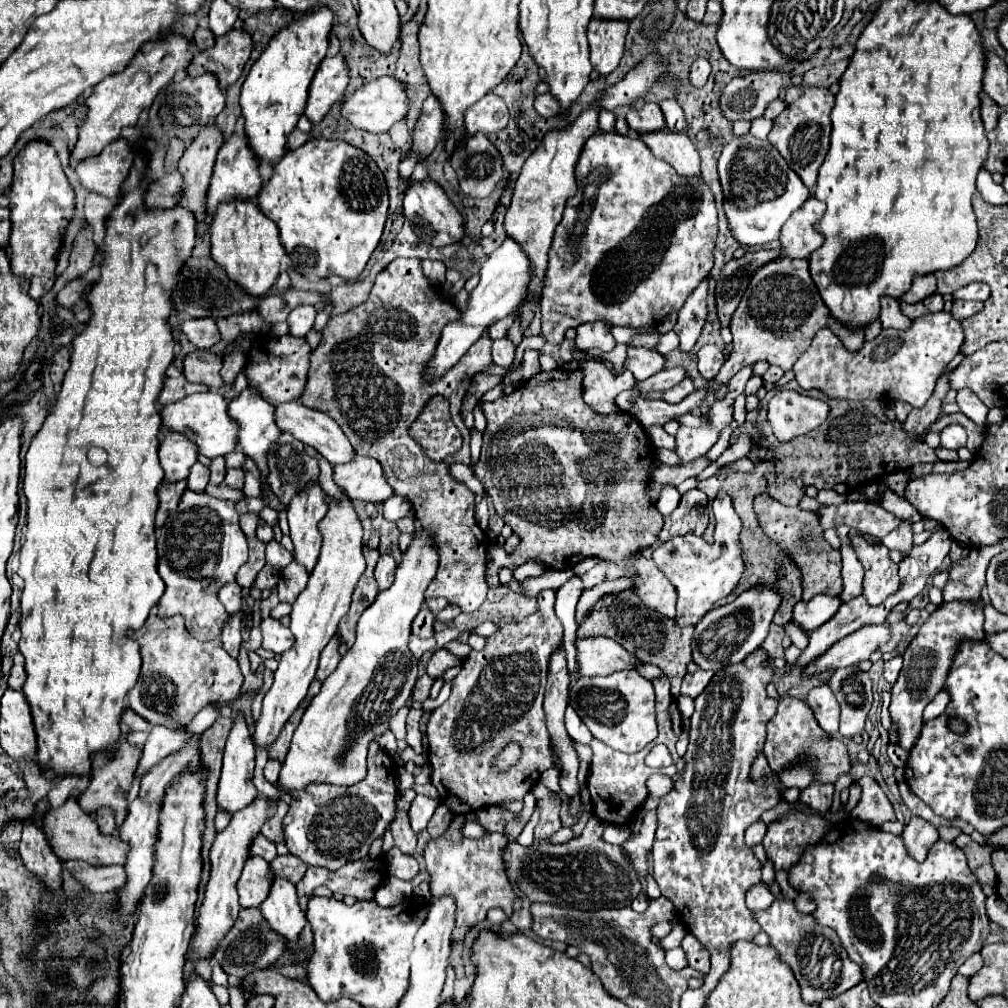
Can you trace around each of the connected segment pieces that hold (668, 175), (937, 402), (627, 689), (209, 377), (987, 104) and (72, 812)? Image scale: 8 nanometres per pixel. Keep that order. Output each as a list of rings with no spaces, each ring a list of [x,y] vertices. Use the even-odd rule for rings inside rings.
[[[599,132],[599,134],[593,134],[585,142],[583,154],[579,158],[579,166],[575,168],[575,176],[577,176],[579,192],[567,200],[563,220],[559,222],[559,226],[555,230],[553,246],[549,250],[549,268],[545,274],[543,294],[541,294],[541,314],[543,314],[541,334],[543,334],[543,338],[551,344],[559,344],[565,338],[565,332],[569,328],[577,328],[579,324],[595,322],[595,320],[603,320],[613,326],[627,326],[627,328],[655,328],[655,326],[659,326],[659,322],[667,314],[679,312],[679,308],[683,306],[687,296],[695,290],[695,286],[713,268],[713,246],[715,246],[715,236],[717,236],[717,208],[715,208],[715,200],[713,200],[711,190],[707,188],[707,184],[701,178],[679,176],[667,162],[659,160],[647,146],[643,146],[643,142],[639,142],[639,138],[623,136],[617,132],[611,132],[611,134]],[[643,268],[651,268],[651,270],[647,274],[643,274]]]
[[[945,372],[939,378],[933,396],[927,400],[927,406],[923,406],[921,410],[911,410],[909,412],[909,416],[905,420],[905,430],[909,434],[921,434],[925,428],[929,428],[929,424],[933,424],[939,418],[939,414],[941,414],[941,402],[945,398],[945,394],[951,390],[949,376],[951,376],[951,372]]]
[[[629,670],[611,676],[577,678],[569,688],[569,702],[591,734],[619,752],[633,754],[655,740],[655,692],[653,684],[639,672]]]
[[[195,350],[185,358],[185,378],[189,382],[205,384],[211,390],[223,390],[225,382],[221,378],[221,364],[223,358],[219,354],[211,354],[205,350]]]
[[[985,92],[981,94],[981,118],[983,118],[987,132],[991,132],[999,120],[999,106],[995,102],[991,102],[991,98],[987,98]]]
[[[73,796],[67,798],[67,802],[61,808],[49,808],[45,812],[41,830],[45,832],[47,842],[53,848],[55,856],[59,856],[63,862],[67,862],[67,860],[83,860],[83,862],[87,862],[91,866],[123,864],[125,862],[127,844],[119,842],[117,836],[99,834],[99,828],[95,824],[95,820],[79,808],[77,798],[73,798]]]

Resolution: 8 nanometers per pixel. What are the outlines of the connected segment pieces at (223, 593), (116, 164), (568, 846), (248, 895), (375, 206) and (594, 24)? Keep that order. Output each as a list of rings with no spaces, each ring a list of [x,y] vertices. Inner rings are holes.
[[[227,584],[227,586],[223,586],[223,590],[219,590],[219,600],[223,602],[223,606],[225,606],[225,610],[233,616],[233,614],[237,614],[239,610],[241,610],[241,606],[243,606],[243,596],[241,596],[241,592],[243,592],[243,588],[239,586],[239,584]]]
[[[117,138],[103,148],[101,154],[85,158],[77,164],[75,172],[79,176],[79,184],[89,190],[97,192],[113,202],[119,200],[121,184],[129,176],[133,164],[133,150],[127,140]]]
[[[591,816],[583,834],[565,844],[535,842],[521,846],[519,842],[509,842],[501,854],[509,882],[517,882],[531,902],[579,910],[629,906],[639,894],[639,876],[623,858],[621,848],[603,840],[605,826],[599,818]]]
[[[253,856],[245,862],[243,874],[237,882],[239,904],[243,908],[259,906],[267,898],[267,890],[271,886],[271,874],[267,874],[267,862],[259,856]]]
[[[313,138],[301,148],[289,150],[273,166],[273,176],[261,188],[257,202],[261,212],[277,224],[285,252],[299,274],[319,278],[341,276],[345,280],[357,280],[381,240],[387,220],[389,194],[383,172],[369,154],[343,140]]]
[[[591,20],[587,28],[591,64],[601,74],[611,74],[623,56],[627,22],[623,20]]]

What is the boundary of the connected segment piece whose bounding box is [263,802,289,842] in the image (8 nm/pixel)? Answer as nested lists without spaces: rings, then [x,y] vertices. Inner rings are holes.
[[[279,802],[279,810],[275,814],[275,818],[271,818],[271,822],[265,822],[263,826],[263,836],[271,842],[283,842],[283,818],[289,810],[289,804]]]

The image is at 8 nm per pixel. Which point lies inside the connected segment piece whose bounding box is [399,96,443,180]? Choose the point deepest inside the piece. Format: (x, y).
(427, 132)

